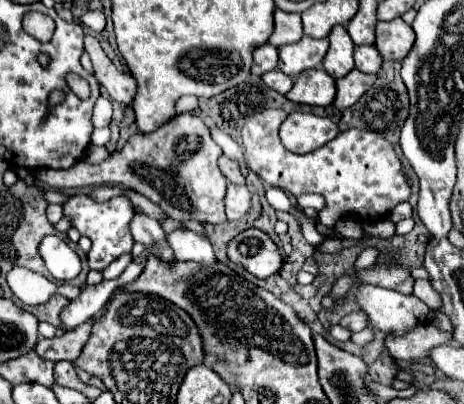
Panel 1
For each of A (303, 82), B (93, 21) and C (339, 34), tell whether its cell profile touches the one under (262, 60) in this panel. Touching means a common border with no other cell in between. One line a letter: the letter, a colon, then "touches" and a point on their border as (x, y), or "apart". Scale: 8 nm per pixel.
A: apart
B: apart
C: apart

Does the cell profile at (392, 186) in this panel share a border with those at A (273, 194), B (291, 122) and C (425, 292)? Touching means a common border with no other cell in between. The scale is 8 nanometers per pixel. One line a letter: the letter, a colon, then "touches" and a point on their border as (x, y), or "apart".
A: touches (281, 189)
B: touches (308, 151)
C: apart

